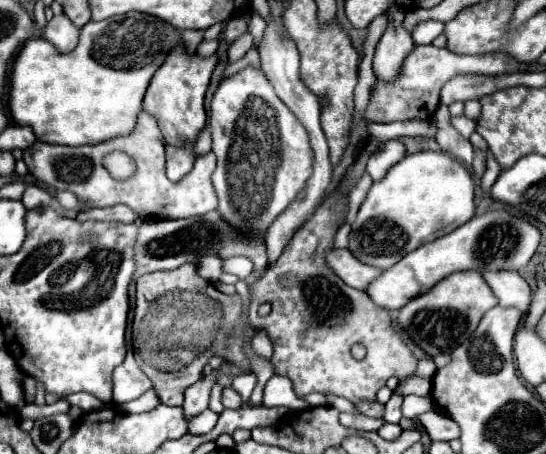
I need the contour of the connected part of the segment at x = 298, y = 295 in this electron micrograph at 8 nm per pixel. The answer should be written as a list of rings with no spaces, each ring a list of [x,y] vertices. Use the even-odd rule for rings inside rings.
[[[374,139],[362,143],[356,161],[350,167],[352,177],[346,189],[340,191],[338,187],[326,197],[312,219],[294,235],[280,259],[250,287],[250,323],[268,331],[274,349],[270,359],[274,373],[288,377],[294,383],[298,397],[316,391],[332,391],[352,403],[362,399],[374,401],[376,391],[384,387],[390,377],[404,379],[416,371],[418,359],[400,339],[388,309],[378,307],[364,291],[348,287],[326,265],[326,253],[334,249],[334,235],[346,221],[348,193],[364,175],[366,161],[378,147],[380,143]],[[262,303],[272,305],[272,311],[266,317],[258,315],[258,307]],[[356,343],[366,347],[366,357],[360,361],[350,355],[350,347]]]

